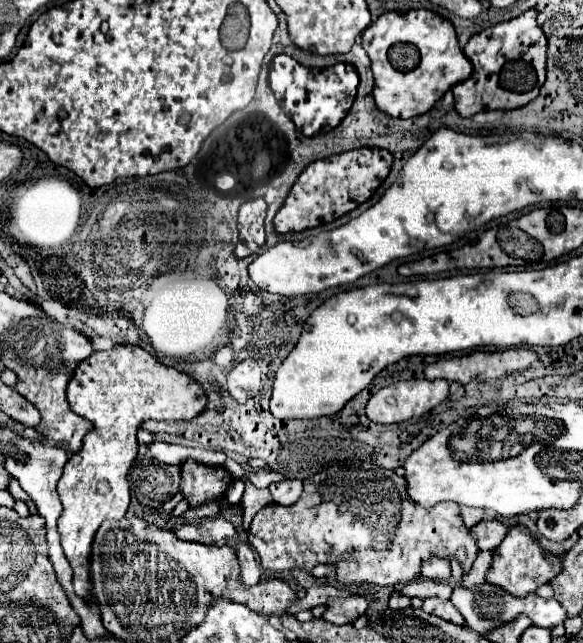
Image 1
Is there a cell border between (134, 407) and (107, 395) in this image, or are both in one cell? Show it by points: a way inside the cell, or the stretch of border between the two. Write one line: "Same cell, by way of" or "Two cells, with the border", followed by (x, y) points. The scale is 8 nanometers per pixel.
Same cell, by way of (125, 390)

